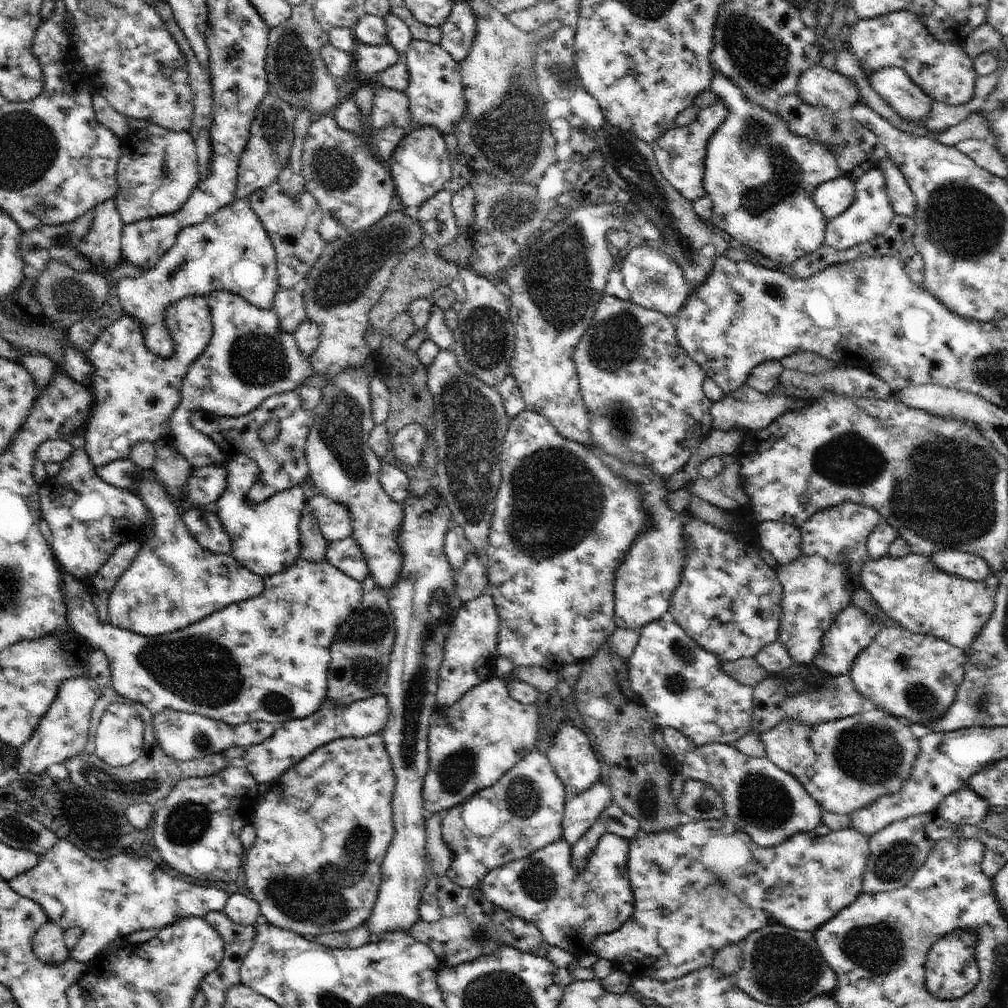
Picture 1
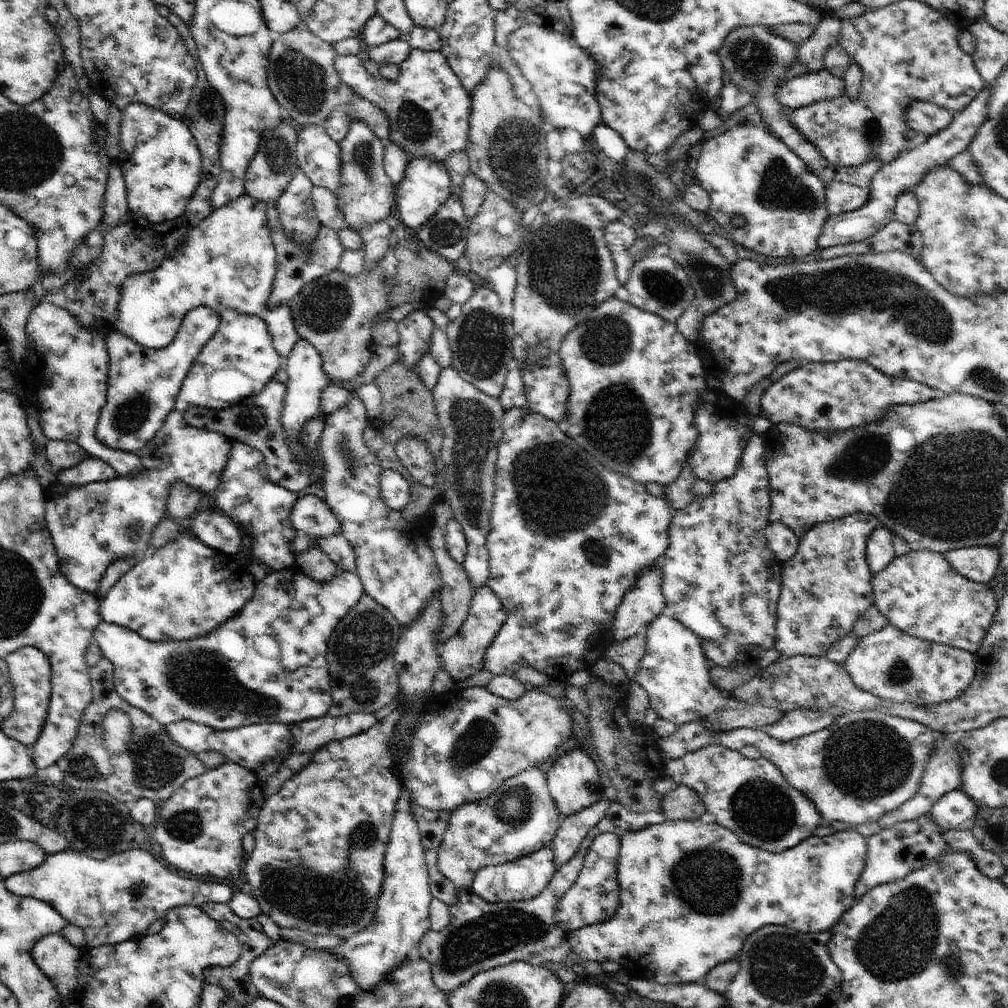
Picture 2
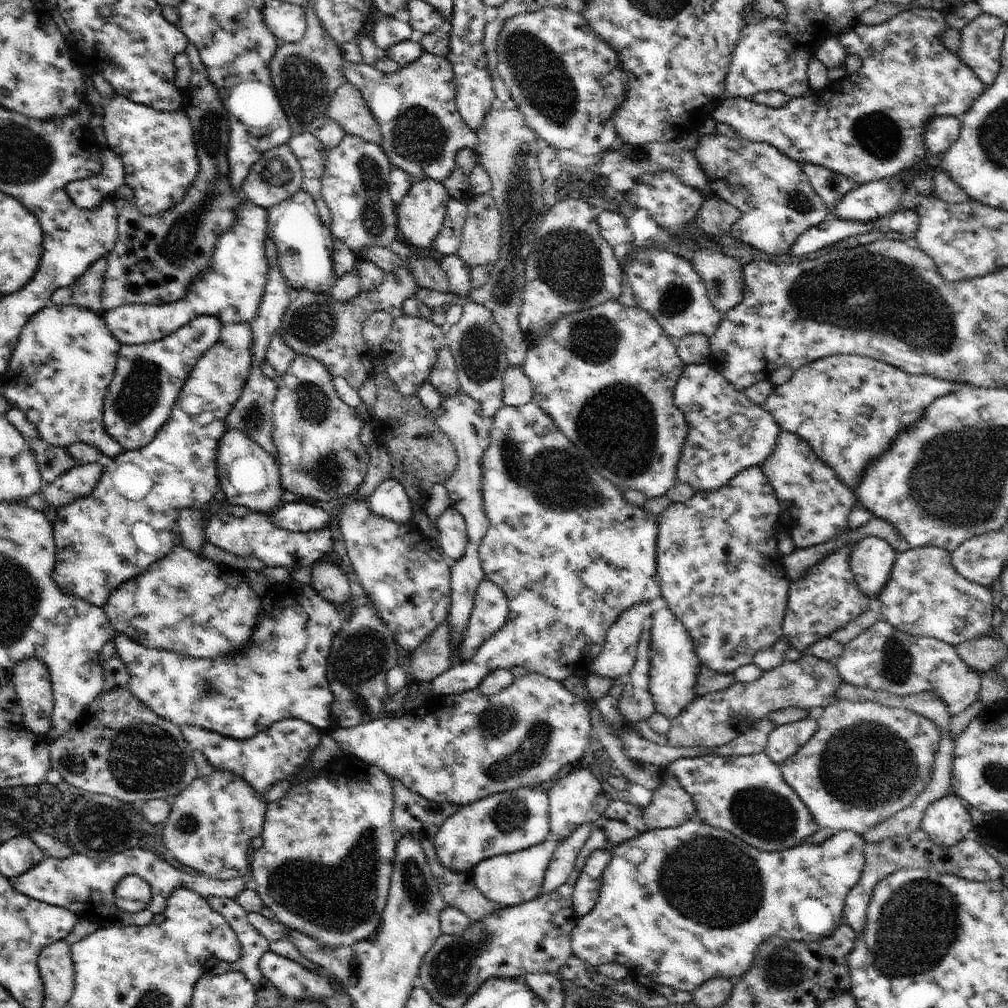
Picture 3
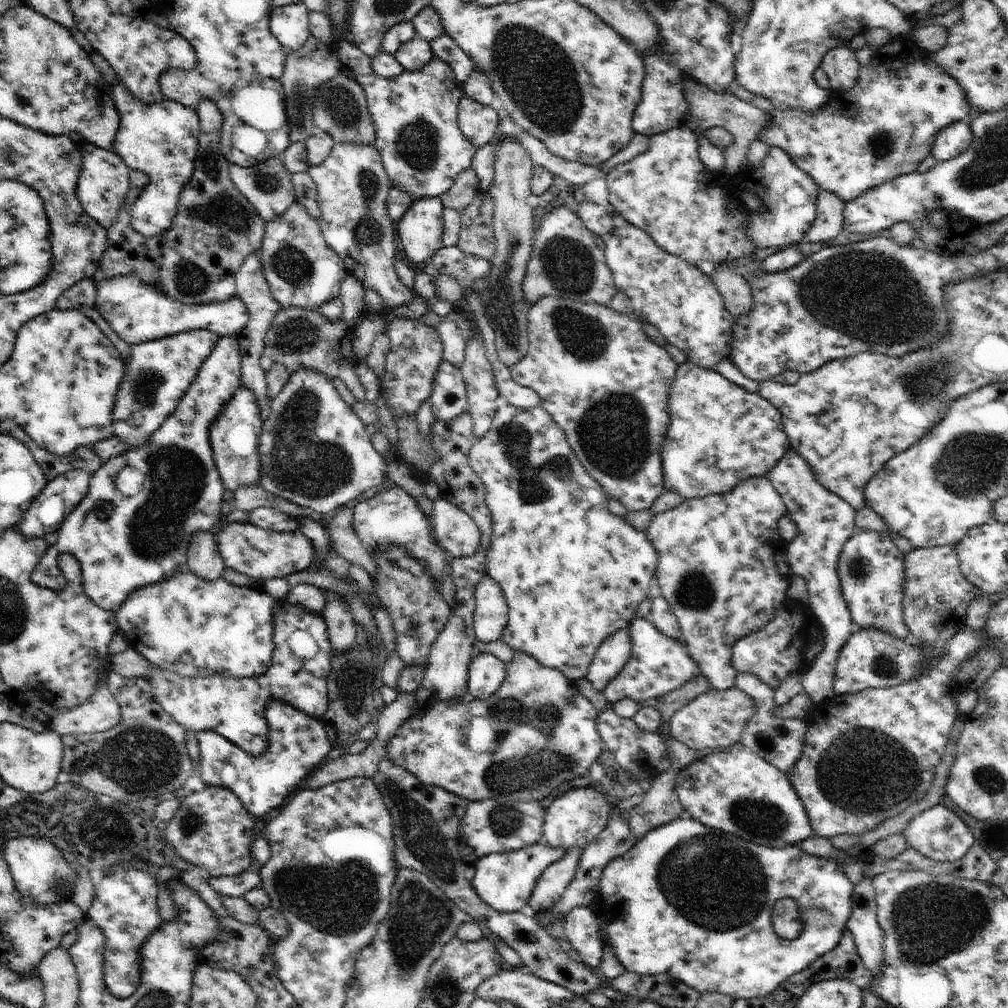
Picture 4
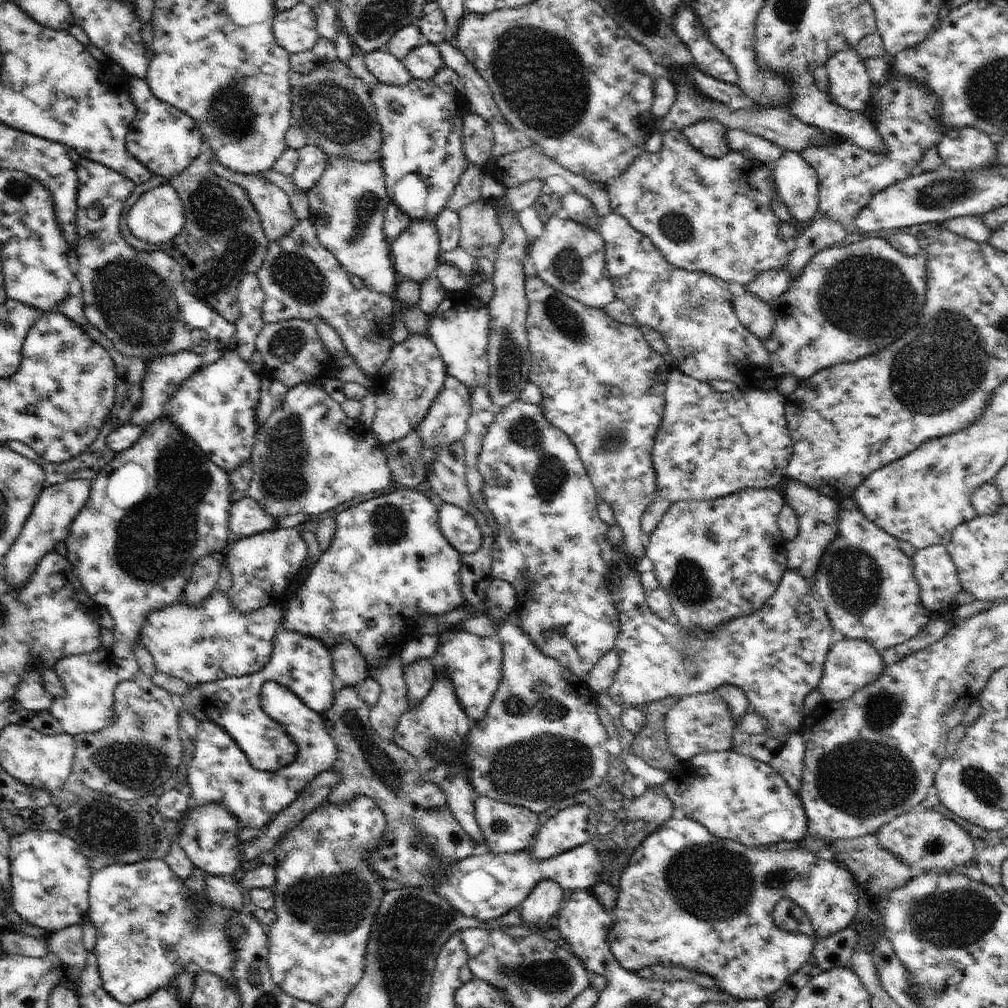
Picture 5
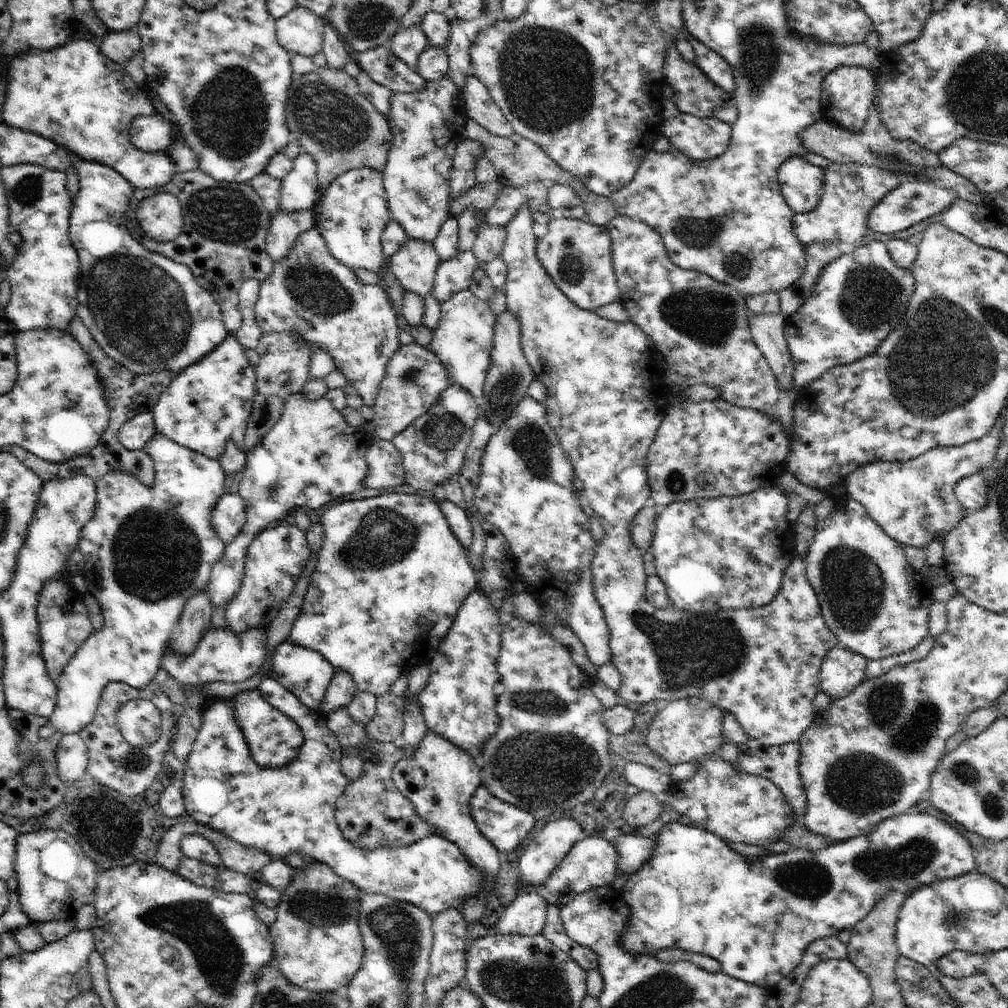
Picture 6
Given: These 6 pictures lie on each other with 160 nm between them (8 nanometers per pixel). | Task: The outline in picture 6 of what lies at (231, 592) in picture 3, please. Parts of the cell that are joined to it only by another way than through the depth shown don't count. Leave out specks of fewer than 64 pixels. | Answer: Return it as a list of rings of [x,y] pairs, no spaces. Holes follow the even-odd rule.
[[[230,627],[214,629],[205,632],[196,646],[195,651],[189,655],[175,653],[174,649],[166,650],[165,654],[161,656],[161,663],[159,668],[164,669],[170,673],[182,686],[184,685],[203,685],[206,683],[213,683],[216,681],[237,683],[240,684],[250,677],[253,677],[266,662],[267,659],[267,630],[262,627],[252,627],[241,633],[235,633]]]

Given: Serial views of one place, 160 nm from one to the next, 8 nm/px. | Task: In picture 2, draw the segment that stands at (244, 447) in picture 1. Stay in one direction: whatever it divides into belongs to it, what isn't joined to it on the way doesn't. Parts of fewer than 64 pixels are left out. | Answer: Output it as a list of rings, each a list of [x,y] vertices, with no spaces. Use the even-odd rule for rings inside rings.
[[[273,379],[260,392],[244,401],[239,401],[231,408],[218,410],[198,406],[186,408],[184,420],[194,428],[204,428],[224,434],[229,442],[242,442],[251,448],[256,448],[264,456],[264,461],[268,466],[268,480],[292,492],[300,492],[313,483],[314,458],[312,456],[314,456],[316,444],[319,444],[320,436],[324,431],[325,422],[320,416],[306,422],[306,426],[298,438],[306,456],[298,458],[288,448],[286,436],[284,436],[284,426],[280,422],[282,408],[284,408],[284,396],[286,396],[286,385]]]

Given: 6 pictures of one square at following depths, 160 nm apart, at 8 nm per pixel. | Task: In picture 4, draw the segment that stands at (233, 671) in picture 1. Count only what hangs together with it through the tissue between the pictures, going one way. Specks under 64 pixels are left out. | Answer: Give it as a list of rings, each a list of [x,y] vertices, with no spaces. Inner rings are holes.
[[[286,598],[275,601],[273,612],[273,643],[275,647],[273,648],[272,664],[263,675],[241,679],[222,675],[185,677],[147,662],[146,668],[149,668],[147,681],[153,688],[154,700],[157,700],[158,704],[162,705],[164,712],[167,712],[186,730],[192,730],[195,733],[197,731],[217,732],[232,744],[254,756],[265,753],[272,738],[269,734],[268,711],[266,710],[266,706],[271,701],[282,701],[319,720],[328,710],[327,678],[335,657],[325,618],[321,614],[307,611],[306,607],[289,603]]]

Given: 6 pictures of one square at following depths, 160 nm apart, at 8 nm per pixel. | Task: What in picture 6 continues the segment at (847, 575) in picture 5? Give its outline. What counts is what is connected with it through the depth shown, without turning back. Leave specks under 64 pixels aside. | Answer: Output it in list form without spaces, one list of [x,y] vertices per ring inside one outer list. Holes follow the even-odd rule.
[[[831,495],[820,501],[815,507],[815,521],[815,537],[807,555],[804,557],[807,564],[807,577],[812,588],[816,591],[824,620],[827,626],[830,627],[830,630],[836,635],[839,644],[845,649],[861,654],[868,661],[882,660],[883,658],[899,655],[916,648],[926,638],[926,635],[929,634],[929,608],[935,600],[932,595],[932,584],[908,562],[904,552],[906,546],[888,536],[880,528],[880,525],[868,516],[862,504],[850,496],[844,502],[840,502],[835,496]]]

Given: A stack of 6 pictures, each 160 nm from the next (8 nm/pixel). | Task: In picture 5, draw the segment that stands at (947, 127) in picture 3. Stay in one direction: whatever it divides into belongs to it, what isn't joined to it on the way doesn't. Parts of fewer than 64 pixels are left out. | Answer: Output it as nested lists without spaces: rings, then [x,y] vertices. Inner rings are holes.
[[[974,127],[950,129],[943,134],[935,151],[943,160],[943,166],[956,170],[989,167],[997,163],[995,144],[991,138]]]

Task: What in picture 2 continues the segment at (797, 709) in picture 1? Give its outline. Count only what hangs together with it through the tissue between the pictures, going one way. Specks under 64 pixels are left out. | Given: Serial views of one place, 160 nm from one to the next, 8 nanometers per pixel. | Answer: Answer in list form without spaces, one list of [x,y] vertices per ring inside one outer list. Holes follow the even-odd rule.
[[[794,710],[782,714],[778,722],[762,728],[762,731],[776,740],[792,742],[802,736],[809,736],[829,728],[837,718],[838,716],[829,711]]]

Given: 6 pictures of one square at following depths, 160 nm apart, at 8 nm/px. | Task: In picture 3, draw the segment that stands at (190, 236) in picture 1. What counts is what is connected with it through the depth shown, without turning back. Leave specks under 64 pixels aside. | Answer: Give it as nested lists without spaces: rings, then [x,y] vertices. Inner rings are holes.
[[[244,197],[237,206],[237,219],[233,227],[217,238],[209,269],[189,284],[184,298],[163,305],[124,305],[102,314],[104,324],[121,344],[139,345],[162,340],[200,315],[216,316],[222,326],[254,320],[271,267],[265,243],[268,237],[268,215],[268,209]]]

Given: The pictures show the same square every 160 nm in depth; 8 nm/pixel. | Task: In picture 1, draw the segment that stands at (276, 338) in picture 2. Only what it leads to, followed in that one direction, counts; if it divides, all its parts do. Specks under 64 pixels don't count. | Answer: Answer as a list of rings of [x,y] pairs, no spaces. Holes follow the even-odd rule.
[[[281,288],[275,296],[273,309],[276,309],[281,322],[281,329],[286,332],[293,332],[297,326],[305,320],[306,303],[301,291],[298,288]]]

